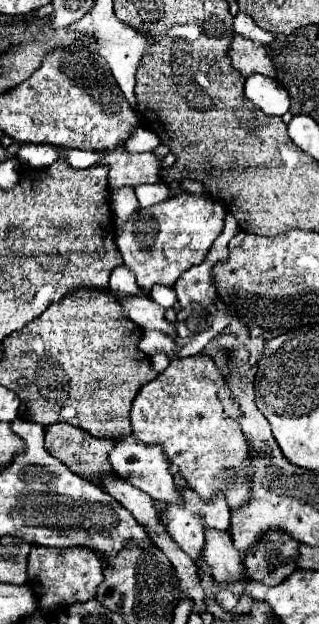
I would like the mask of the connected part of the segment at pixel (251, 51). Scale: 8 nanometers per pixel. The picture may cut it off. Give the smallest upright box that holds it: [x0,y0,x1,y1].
[230,36,276,78]

